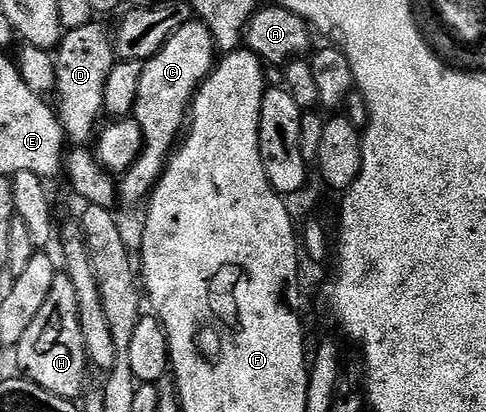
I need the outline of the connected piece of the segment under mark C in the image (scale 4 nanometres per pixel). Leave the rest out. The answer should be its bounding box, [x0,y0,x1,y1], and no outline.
[117,18,216,206]

